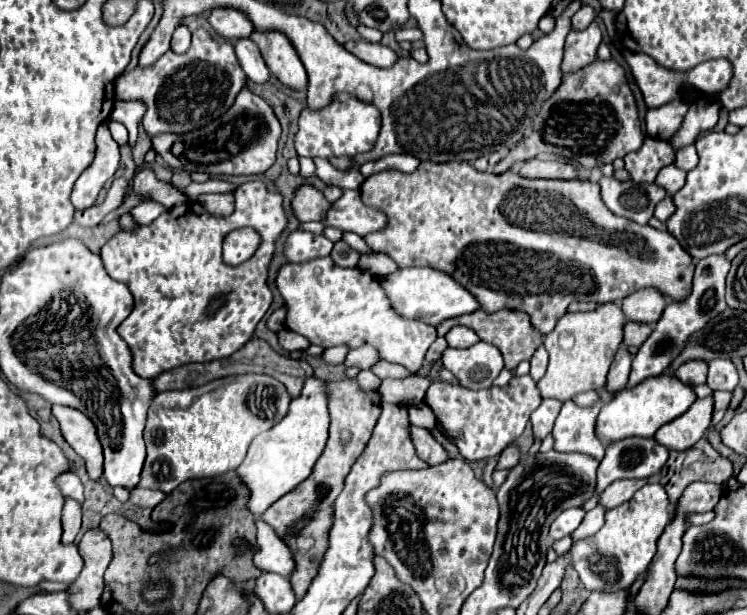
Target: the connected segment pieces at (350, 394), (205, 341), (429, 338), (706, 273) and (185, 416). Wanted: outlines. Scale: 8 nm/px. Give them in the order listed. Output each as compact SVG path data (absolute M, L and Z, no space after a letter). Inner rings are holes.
M341 380L341 382L325 382L327 386L327 398L329 398L329 438L323 450L323 456L315 462L315 468L311 476L299 484L299 488L293 488L287 492L287 496L281 496L267 512L261 516L263 522L267 522L277 536L295 552L295 572L289 576L291 588L295 592L295 598L303 598L307 592L309 582L315 576L315 564L319 566L325 550L327 550L327 536L333 524L333 502L343 490L343 480L347 472L351 470L353 462L363 452L373 426L381 414L381 398L377 392L365 394L355 380Z
M245 182L235 192L235 212L227 218L211 216L199 202L187 202L165 210L155 222L139 226L133 232L119 230L101 248L101 260L113 280L123 282L135 298L133 312L119 326L119 334L133 350L133 370L139 376L155 378L165 370L177 368L189 362L209 362L227 358L237 352L251 336L257 322L271 306L273 294L267 288L267 266L273 258L275 238L287 224L283 212L283 198L277 192L269 192L263 182ZM235 228L253 228L261 236L261 244L255 254L239 266L227 266L221 258L221 240ZM215 294L225 294L225 306L213 318L207 316L207 304Z
M331 256L307 264L285 264L277 270L275 284L287 306L287 328L305 336L311 344L323 348L347 346L349 350L371 344L381 360L401 364L415 374L437 338L433 326L407 320L391 308L377 276L359 268L341 268Z
M707 256L697 262L691 296L683 302L669 302L665 306L661 320L653 324L651 336L639 346L639 350L633 358L631 376L627 380L625 388L633 388L639 382L643 382L645 378L663 374L663 370L671 364L671 360L681 352L687 338L693 332L701 330L713 316L717 316L719 312L723 312L727 308L727 304L725 304L725 276L729 272L729 266L731 266L731 262L725 256Z
M265 374L227 376L199 388L159 392L149 406L147 458L137 486L169 494L189 478L211 478L235 470L251 440L281 422L289 402L285 386Z

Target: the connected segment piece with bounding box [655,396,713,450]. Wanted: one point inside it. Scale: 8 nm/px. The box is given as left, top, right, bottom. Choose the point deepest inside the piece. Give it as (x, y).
(681, 434)

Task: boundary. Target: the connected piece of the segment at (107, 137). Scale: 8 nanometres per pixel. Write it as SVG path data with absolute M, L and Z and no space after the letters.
M101 124L97 128L95 158L87 170L79 176L79 180L75 182L75 188L71 194L71 202L75 204L75 208L93 206L99 190L103 188L103 184L107 180L111 180L115 176L117 168L119 168L119 146L113 140L113 136L109 134L107 124Z

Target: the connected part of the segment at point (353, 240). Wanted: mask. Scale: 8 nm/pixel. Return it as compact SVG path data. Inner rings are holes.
M345 232L345 234L343 234L343 242L347 242L353 250L357 250L357 252L361 252L361 254L363 254L363 252L365 252L365 254L367 254L367 252L371 252L371 250L367 248L367 244L363 242L363 238L359 238L357 234Z

